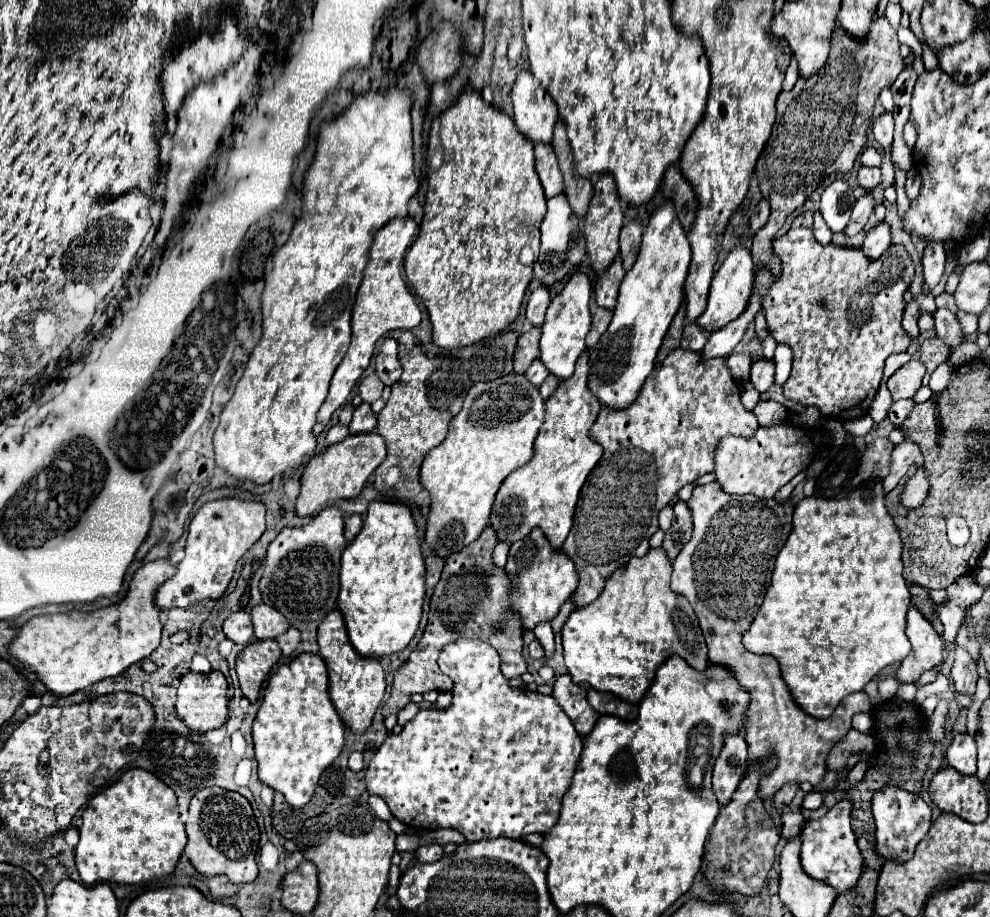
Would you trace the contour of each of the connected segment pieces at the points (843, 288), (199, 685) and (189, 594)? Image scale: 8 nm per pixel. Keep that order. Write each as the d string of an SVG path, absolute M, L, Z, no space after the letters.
M803 212L799 214L795 220L793 220L793 226L789 228L789 232L781 238L777 238L773 242L773 250L775 254L781 258L783 262L783 274L781 278L767 290L767 296L763 298L763 310L765 310L765 318L767 318L767 326L769 326L769 332L771 336L777 340L777 342L785 342L791 346L795 358L793 358L793 370L791 370L791 376L789 380L783 384L783 394L795 402L801 402L805 406L817 406L821 410L821 414L825 418L837 418L837 420L853 420L853 418L861 418L869 412L869 406L873 402L873 396L879 388L879 382L881 382L881 376L883 376L883 368L885 368L885 360L887 356L895 354L895 352L907 352L909 344L911 344L911 336L903 330L901 326L901 318L903 318L903 312L905 312L905 302L903 302L903 294L907 292L909 284L913 282L915 278L915 264L913 260L909 258L907 250L903 246L895 246L891 244L885 254L879 258L879 260L873 260L869 262L861 250L855 250L855 248L841 248L841 246L835 246L835 244L829 244L829 246L821 246L815 238L813 238L813 212Z
M187 672L179 680L177 688L177 716L195 732L209 732L215 728L221 728L227 722L227 680L221 672L209 672L209 674L197 674Z
M219 498L203 504L189 526L185 558L179 562L179 570L157 592L159 608L185 608L199 600L217 600L223 596L231 582L235 564L239 558L261 538L265 532L265 504L243 498Z

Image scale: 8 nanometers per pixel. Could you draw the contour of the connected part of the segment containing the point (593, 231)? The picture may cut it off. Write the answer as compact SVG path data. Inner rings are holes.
M603 174L595 182L595 194L593 194L589 212L585 216L587 256L589 256L591 268L595 272L603 272L605 268L609 268L609 264L619 254L619 232L621 232L621 228L623 228L623 210L621 210L621 202L619 202L619 196L617 196L615 180L613 180L611 174Z

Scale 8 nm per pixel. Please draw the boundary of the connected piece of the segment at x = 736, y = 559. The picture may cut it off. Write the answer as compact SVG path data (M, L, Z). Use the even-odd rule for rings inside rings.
M715 482L705 484L705 486L695 486L693 496L687 502L687 506L689 506L691 518L693 518L693 536L683 546L683 550L677 554L677 558L673 560L671 590L675 590L675 594L685 596L689 600L689 604L693 606L695 616L701 626L701 632L705 636L707 648L709 648L709 662L715 666L727 668L727 672L731 672L735 676L735 680L739 682L739 686L743 690L747 690L751 696L751 704L749 704L747 720L745 720L745 740L747 740L747 750L749 750L747 764L755 764L755 762L761 764L771 756L777 758L777 766L759 780L759 798L761 800L771 798L785 782L805 782L807 780L813 786L817 786L823 782L825 758L827 758L829 750L851 728L851 716L857 712L871 710L869 696L865 692L855 692L851 696L845 696L843 702L835 708L833 716L829 716L827 720L811 718L791 698L791 694L781 678L779 664L771 656L751 654L741 644L741 636L743 636L743 632L749 630L751 622L755 620L755 614L759 612L765 590L769 588L775 558L791 532L791 516L793 516L795 508L791 502L775 504L775 508L771 508L771 502L759 502L757 496L729 496L729 494L721 492L719 484L715 484Z

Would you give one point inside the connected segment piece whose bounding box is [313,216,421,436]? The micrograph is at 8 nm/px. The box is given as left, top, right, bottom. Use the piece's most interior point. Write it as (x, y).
(384, 302)

